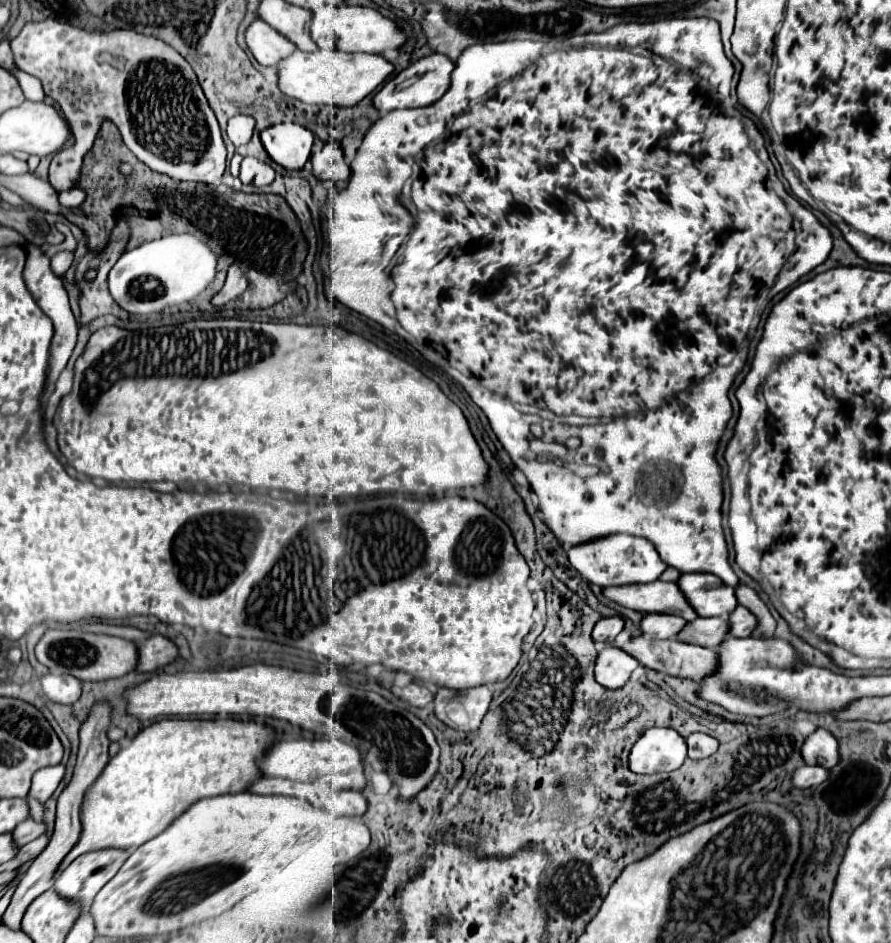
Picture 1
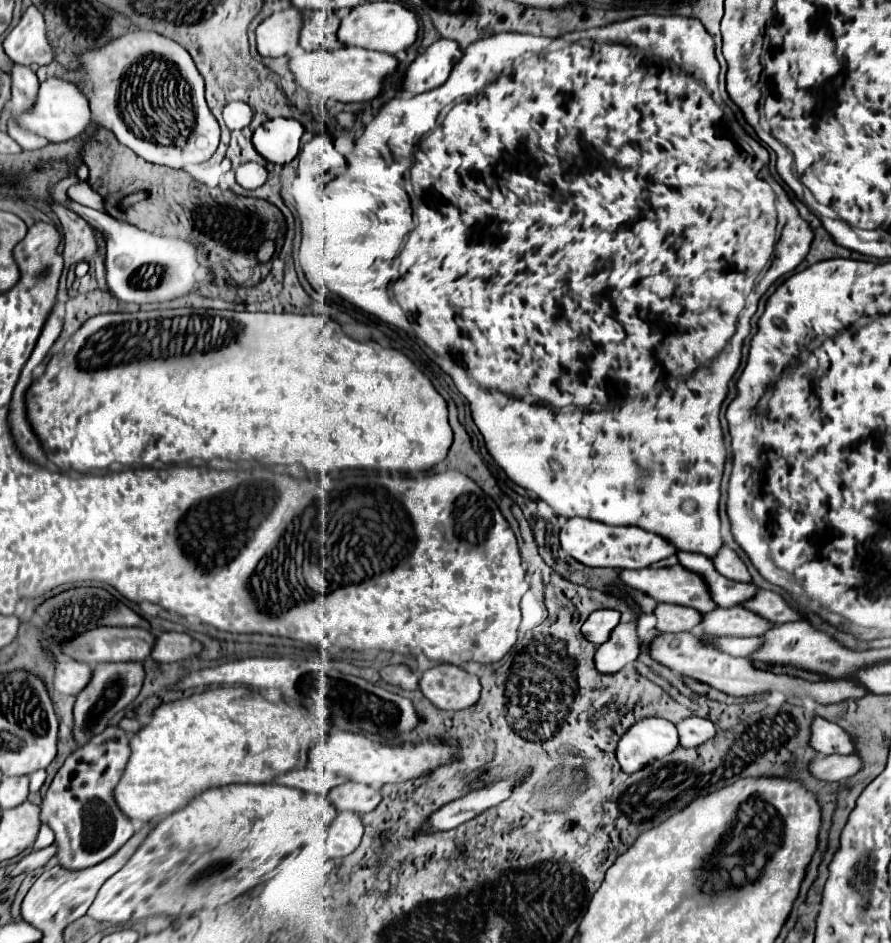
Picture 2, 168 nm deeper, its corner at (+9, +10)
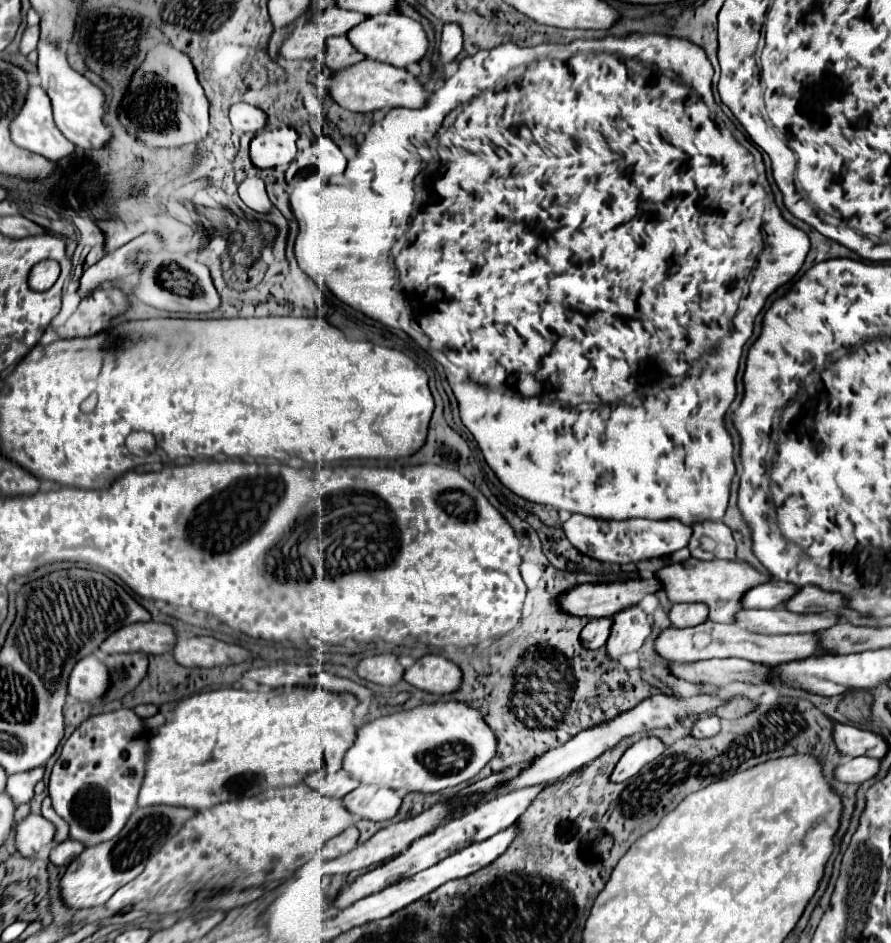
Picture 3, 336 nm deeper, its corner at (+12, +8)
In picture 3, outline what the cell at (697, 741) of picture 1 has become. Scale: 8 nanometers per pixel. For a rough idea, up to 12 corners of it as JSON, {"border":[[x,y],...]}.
{"border":[[716,715],[696,719],[692,735],[712,737],[720,731]]}

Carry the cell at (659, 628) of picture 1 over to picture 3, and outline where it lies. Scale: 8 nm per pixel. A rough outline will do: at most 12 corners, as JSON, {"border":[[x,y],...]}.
{"border":[[706,603],[674,605],[674,627],[694,627],[708,619]]}

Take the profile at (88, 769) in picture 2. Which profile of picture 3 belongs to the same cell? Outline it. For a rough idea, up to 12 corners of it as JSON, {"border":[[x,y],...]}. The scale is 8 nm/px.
{"border":[[92,715],[48,783],[70,839],[92,847],[136,809],[150,731]]}

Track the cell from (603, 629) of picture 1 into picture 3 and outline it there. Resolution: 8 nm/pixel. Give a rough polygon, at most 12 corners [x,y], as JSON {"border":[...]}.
{"border":[[610,617],[592,619],[580,633],[588,649],[600,649],[610,635]]}

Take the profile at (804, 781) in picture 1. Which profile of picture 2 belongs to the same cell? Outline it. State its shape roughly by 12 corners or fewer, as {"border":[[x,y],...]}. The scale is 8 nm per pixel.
{"border":[[857,755],[815,757],[811,775],[845,781],[861,769]]}

